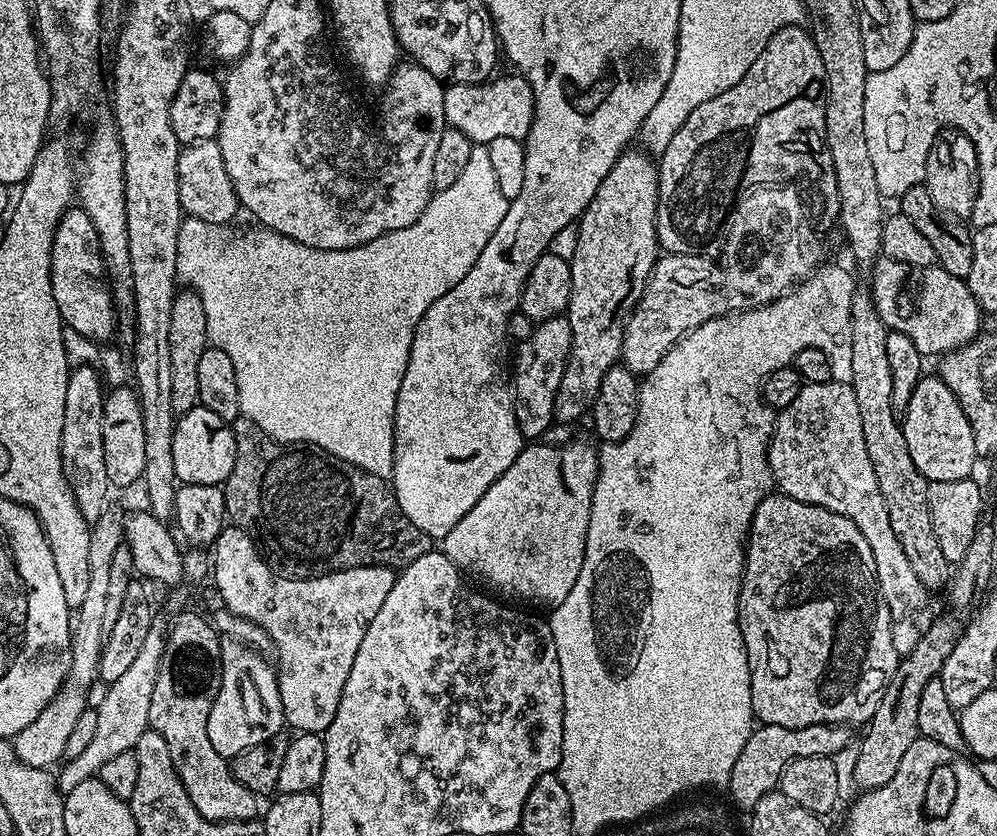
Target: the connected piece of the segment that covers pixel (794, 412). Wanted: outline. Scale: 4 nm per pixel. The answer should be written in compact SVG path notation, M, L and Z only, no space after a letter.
M831 379L800 387L798 398L776 412L776 425L768 443L768 465L775 487L783 495L834 510L862 530L862 538L866 538L870 554L874 554L880 593L890 610L894 650L900 657L910 654L934 619L930 589L918 582L918 574L914 574L910 558L902 551L894 526L890 526L882 490L878 478L874 478L870 454L866 454L862 417L858 415L851 383Z

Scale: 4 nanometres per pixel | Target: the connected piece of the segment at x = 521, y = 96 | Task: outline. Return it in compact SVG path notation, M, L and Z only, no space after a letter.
M519 74L489 79L483 84L449 84L444 89L444 118L447 127L462 130L473 145L489 144L494 138L527 140L536 116L534 90Z

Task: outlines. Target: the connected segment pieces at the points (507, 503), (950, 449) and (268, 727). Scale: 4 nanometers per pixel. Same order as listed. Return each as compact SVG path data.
M532 442L521 448L510 470L506 470L506 474L502 474L502 478L498 478L498 482L474 502L462 522L444 536L442 551L461 573L485 580L493 588L493 593L501 592L496 594L509 596L504 598L512 602L525 600L528 604L551 610L564 601L570 590L574 590L574 582L578 582L582 570L599 461L597 451L588 444L568 444L559 448L556 444L544 443Z
M936 374L921 376L918 386L914 386L914 394L910 394L910 402L902 414L902 427L906 446L910 449L910 458L914 458L914 466L929 482L958 482L967 480L973 475L978 457L974 446L974 434L970 430L970 422L950 386Z
M231 638L220 641L222 678L218 686L218 698L214 698L214 706L210 706L208 729L214 750L218 750L218 754L225 758L242 754L242 750L258 746L258 742L266 742L266 738L278 734L285 727L276 672L273 665L268 665L264 660L267 659L261 653L242 642Z

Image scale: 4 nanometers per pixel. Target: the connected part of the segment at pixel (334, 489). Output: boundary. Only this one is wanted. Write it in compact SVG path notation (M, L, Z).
M242 415L237 420L231 421L231 426L234 434L234 446L236 447L234 470L230 470L227 480L222 485L224 497L226 498L226 510L228 511L227 519L235 527L242 529L245 534L251 536L261 549L267 550L269 548L270 551L276 552L277 558L282 563L288 564L291 560L297 560L304 568L312 567L295 569L294 574L299 580L304 580L308 577L310 574L309 569L315 570L320 574L337 572L343 568L357 568L358 566L382 566L383 568L399 570L405 568L410 562L414 562L414 558L422 558L422 554L433 551L434 541L432 537L422 534L422 530L418 530L418 526L414 526L414 522L410 522L410 518L406 518L406 514L402 514L402 506L398 506L396 495L392 492L392 485L385 477L370 474L342 458L329 456L328 453L319 451L311 446L283 444L280 440L270 438L266 434L266 430L262 430L262 426L258 426L258 422L250 422L250 418Z

